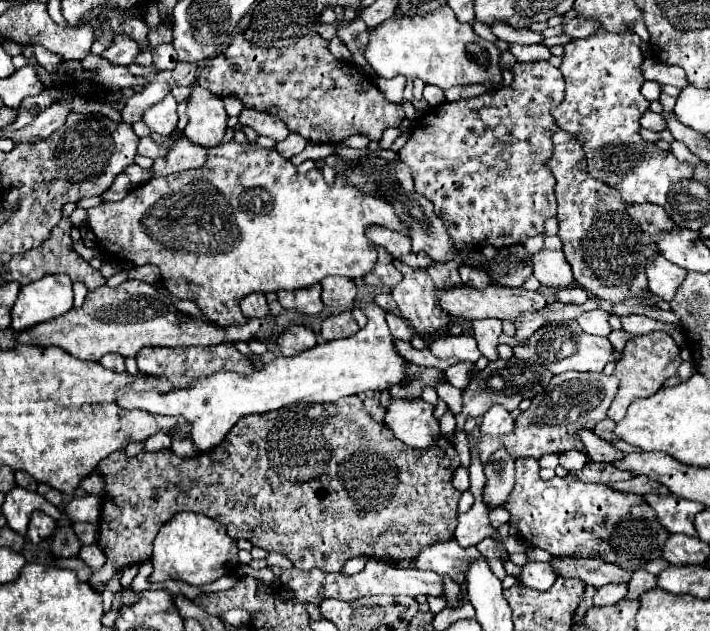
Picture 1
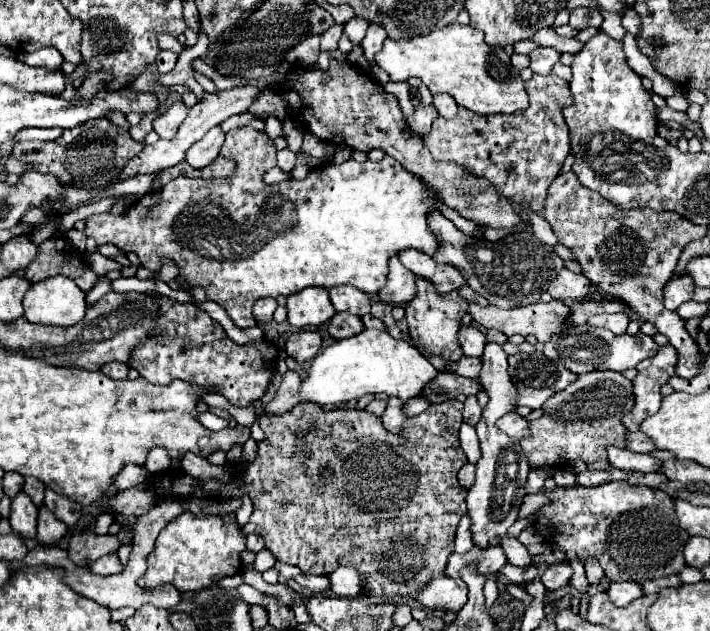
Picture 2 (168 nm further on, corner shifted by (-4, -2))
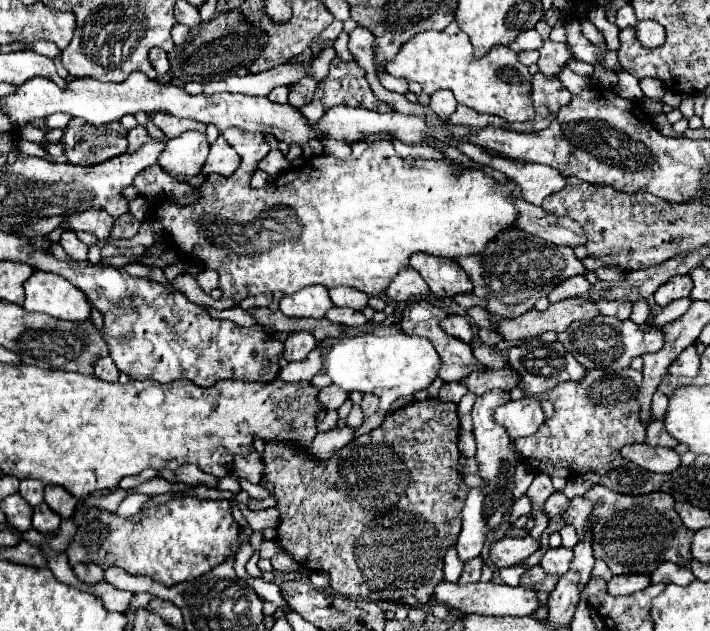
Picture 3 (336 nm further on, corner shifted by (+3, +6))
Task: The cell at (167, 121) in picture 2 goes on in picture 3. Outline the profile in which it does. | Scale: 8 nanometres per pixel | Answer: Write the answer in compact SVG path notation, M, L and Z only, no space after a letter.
M157 112L155 116L151 116L151 122L163 130L167 136L175 138L187 130L205 130L205 124L199 124L191 118L175 118L175 116L167 116L165 112Z

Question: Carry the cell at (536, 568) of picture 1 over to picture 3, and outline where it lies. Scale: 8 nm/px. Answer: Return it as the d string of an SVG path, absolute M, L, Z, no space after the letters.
M555 548L555 550L547 550L545 556L541 558L539 566L543 568L543 572L547 574L555 574L555 576L563 576L569 570L569 562L573 558L573 552L567 548Z

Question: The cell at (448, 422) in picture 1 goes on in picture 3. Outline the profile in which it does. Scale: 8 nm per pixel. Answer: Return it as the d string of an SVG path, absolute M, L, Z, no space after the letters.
M459 382L443 384L443 388L439 390L439 398L445 400L445 402L453 402L453 404L457 404L465 392L467 392L467 388L465 388L463 384L459 384Z

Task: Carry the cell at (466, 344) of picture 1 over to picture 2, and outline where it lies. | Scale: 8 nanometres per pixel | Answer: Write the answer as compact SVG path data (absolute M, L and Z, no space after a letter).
M464 326L464 330L458 334L458 340L462 344L464 356L482 356L486 346L486 336L478 328Z

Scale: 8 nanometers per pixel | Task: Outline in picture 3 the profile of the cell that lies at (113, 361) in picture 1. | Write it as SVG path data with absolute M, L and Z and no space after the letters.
M107 356L107 358L101 358L101 360L95 364L95 376L101 378L101 380L107 380L107 382L117 382L119 370L115 368L115 362Z

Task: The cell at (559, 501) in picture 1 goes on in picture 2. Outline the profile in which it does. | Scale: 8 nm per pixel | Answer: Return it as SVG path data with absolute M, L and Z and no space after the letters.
M608 482L592 488L556 488L548 492L548 496L550 504L536 512L536 522L544 520L550 530L554 528L554 542L564 536L568 560L574 560L576 556L588 560L590 556L596 556L612 582L632 580L638 584L676 574L686 566L682 550L690 536L680 530L674 500L666 492Z

